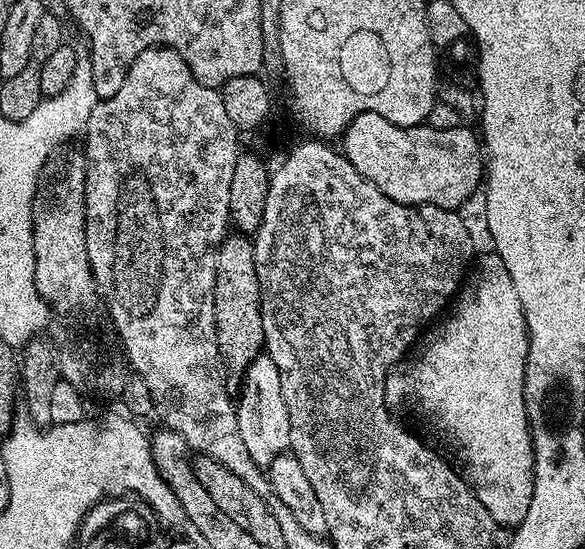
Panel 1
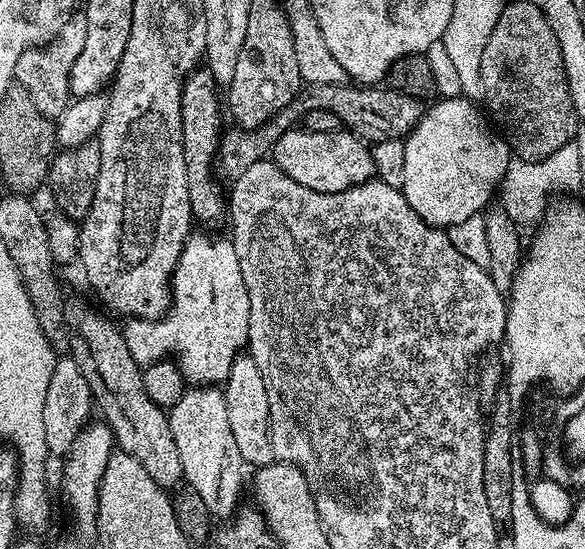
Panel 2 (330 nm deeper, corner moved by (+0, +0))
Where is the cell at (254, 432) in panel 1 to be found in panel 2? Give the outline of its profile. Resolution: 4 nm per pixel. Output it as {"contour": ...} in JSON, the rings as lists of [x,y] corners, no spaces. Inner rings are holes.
{"contour":[[[193,231],[172,272],[171,286],[172,306],[163,316],[155,320],[132,318],[125,323],[128,325],[123,325],[124,341],[130,346],[130,354],[134,354],[134,362],[147,366],[155,360],[174,358],[189,385],[223,385],[237,356],[245,351],[250,326],[250,298],[246,294],[246,282],[242,282],[242,266],[238,266],[238,254],[231,239]]]}

